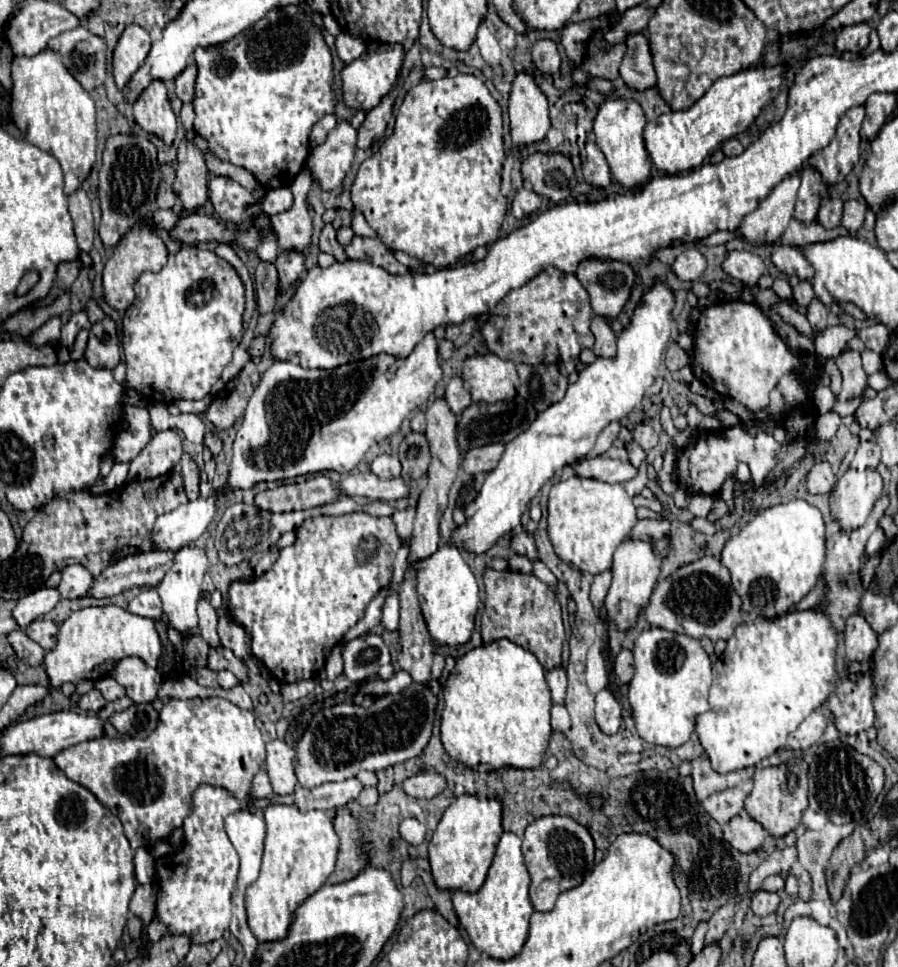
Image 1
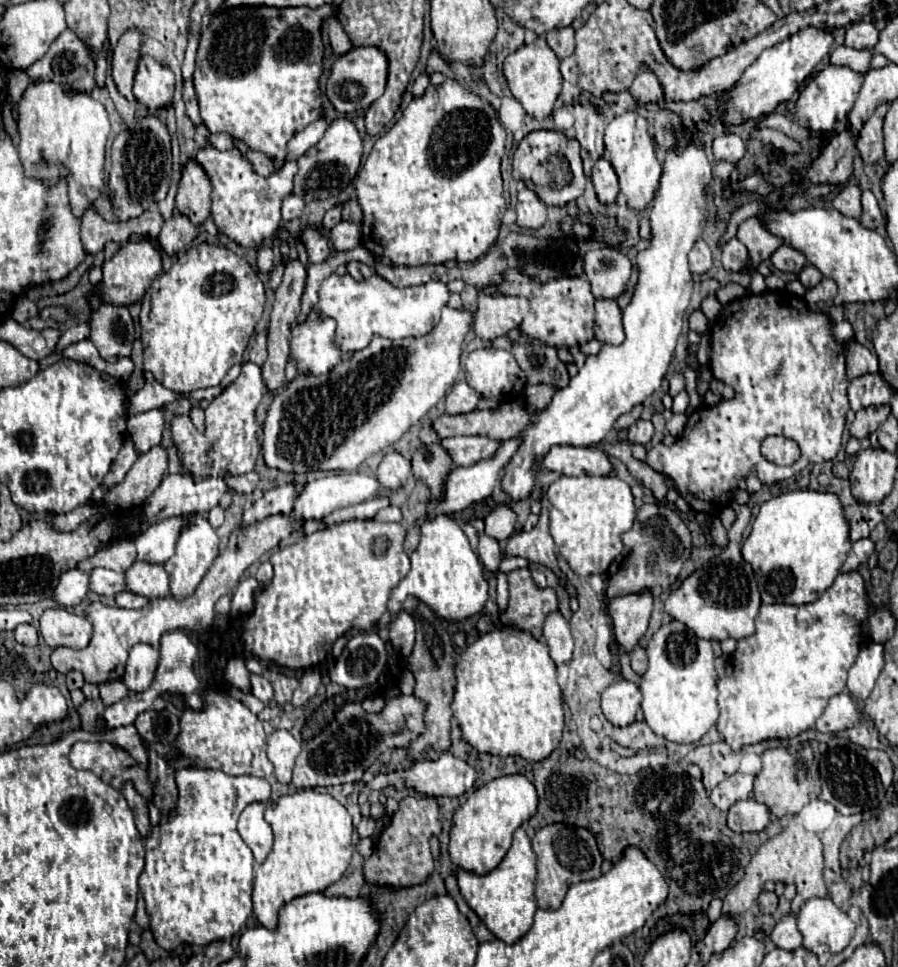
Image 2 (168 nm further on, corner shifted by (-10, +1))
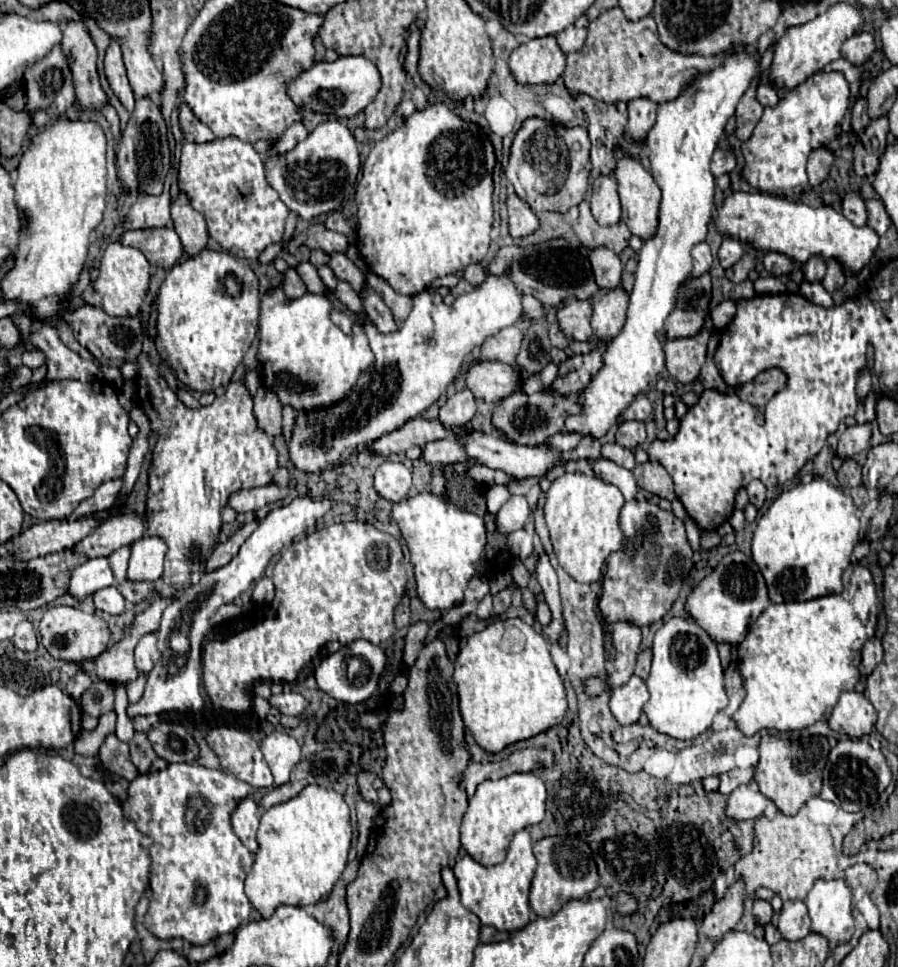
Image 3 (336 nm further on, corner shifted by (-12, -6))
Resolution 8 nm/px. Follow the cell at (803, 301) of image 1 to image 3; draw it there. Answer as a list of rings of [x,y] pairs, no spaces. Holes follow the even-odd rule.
[[[814,255],[802,265],[802,271],[804,271],[806,281],[822,281],[826,273],[826,261],[820,255]]]

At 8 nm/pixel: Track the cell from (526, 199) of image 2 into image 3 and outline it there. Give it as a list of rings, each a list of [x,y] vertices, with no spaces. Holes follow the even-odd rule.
[[[508,193],[506,209],[508,209],[508,229],[512,237],[526,237],[538,229],[538,217],[516,193]]]

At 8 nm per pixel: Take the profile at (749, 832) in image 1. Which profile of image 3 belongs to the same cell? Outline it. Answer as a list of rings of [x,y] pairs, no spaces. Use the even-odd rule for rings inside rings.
[[[754,783],[740,785],[728,795],[726,815],[730,819],[756,819],[756,815],[764,813],[766,803],[768,799],[760,793]]]

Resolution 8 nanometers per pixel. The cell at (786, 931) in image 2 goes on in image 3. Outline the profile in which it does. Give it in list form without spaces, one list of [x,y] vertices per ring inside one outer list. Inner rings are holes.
[[[786,901],[784,909],[780,911],[780,921],[778,929],[784,939],[802,939],[804,935],[810,933],[810,917],[804,901]]]

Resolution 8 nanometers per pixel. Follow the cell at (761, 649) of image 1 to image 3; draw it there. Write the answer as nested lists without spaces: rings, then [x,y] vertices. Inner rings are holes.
[[[850,563],[844,571],[842,593],[824,595],[802,603],[770,603],[752,625],[746,639],[738,643],[738,663],[746,681],[746,697],[732,719],[740,731],[744,731],[744,735],[754,735],[760,729],[796,731],[824,719],[838,703],[840,693],[854,691],[854,685],[860,681],[860,651],[862,645],[874,637],[880,609],[882,605],[878,601],[878,589],[872,573],[860,563]]]

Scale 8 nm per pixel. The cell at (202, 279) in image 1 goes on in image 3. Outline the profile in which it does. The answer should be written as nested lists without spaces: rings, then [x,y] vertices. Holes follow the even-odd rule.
[[[204,249],[192,259],[178,261],[158,291],[158,337],[156,347],[162,359],[176,371],[178,379],[194,391],[214,391],[220,385],[228,385],[234,369],[240,365],[244,353],[250,349],[258,333],[260,311],[260,287],[254,271],[236,257],[220,251]]]

